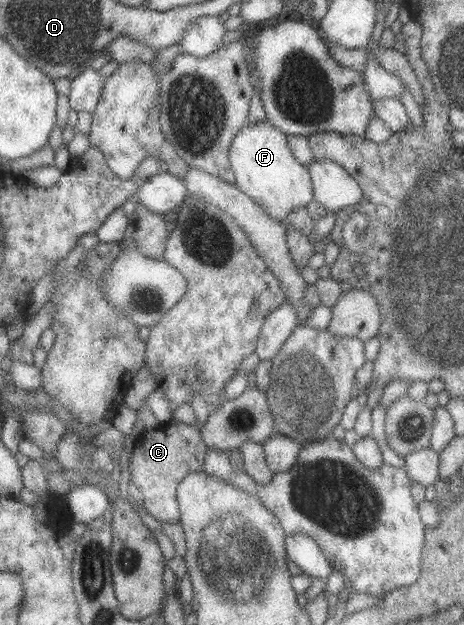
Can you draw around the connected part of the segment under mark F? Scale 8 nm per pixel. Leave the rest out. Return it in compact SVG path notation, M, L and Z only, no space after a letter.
M266 120L253 126L244 126L235 133L228 150L228 164L237 190L249 196L273 220L285 219L289 212L305 207L312 200L306 166L293 158L287 145L287 135L273 128Z

